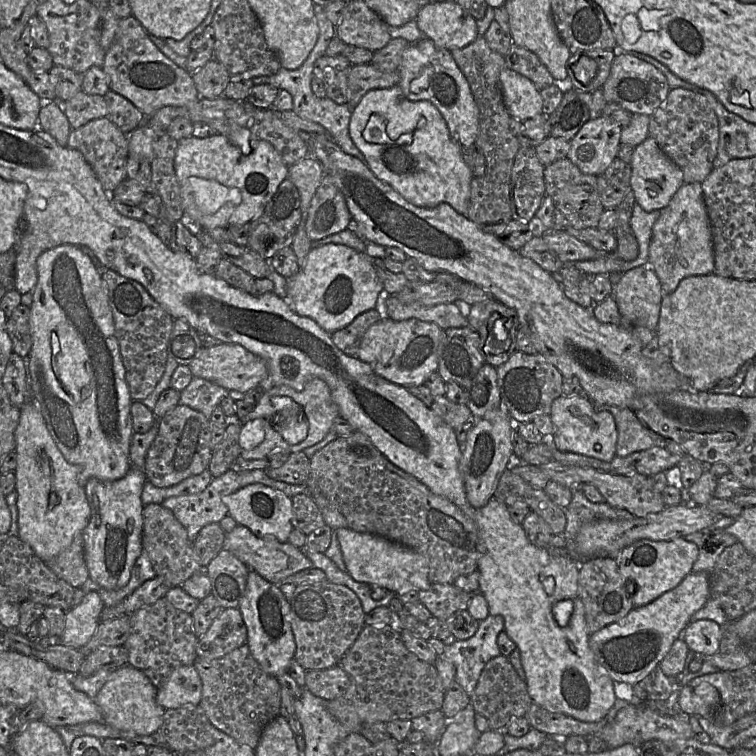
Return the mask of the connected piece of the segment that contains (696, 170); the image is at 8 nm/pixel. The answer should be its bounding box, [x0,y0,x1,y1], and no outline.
[649,88,719,183]

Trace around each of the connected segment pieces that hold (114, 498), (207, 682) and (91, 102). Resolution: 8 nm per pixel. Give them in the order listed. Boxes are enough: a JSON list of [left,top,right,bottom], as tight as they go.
[[81,467,146,590],[193,644,282,750],[63,91,108,129]]

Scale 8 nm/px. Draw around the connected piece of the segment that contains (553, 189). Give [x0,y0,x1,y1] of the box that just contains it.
[544,158,605,229]

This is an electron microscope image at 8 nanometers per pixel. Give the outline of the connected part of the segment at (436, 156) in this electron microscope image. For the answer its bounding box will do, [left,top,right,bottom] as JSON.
[349,85,474,218]

